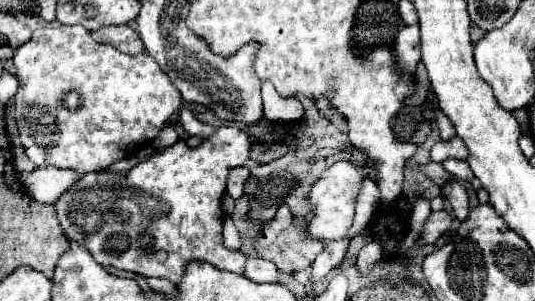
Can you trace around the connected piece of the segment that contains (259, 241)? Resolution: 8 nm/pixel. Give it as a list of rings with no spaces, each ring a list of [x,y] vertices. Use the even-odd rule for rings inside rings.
[[[281,205],[277,209],[277,215],[273,217],[273,221],[269,221],[267,225],[263,225],[261,231],[253,237],[253,247],[255,247],[255,251],[257,251],[259,257],[263,257],[267,261],[273,261],[279,271],[295,273],[295,271],[301,271],[301,269],[305,269],[305,267],[311,265],[311,261],[317,257],[315,251],[321,249],[321,241],[317,241],[317,239],[313,239],[309,235],[307,225],[301,225],[301,223],[295,221],[295,217],[291,215],[291,211],[289,211],[287,205]]]

